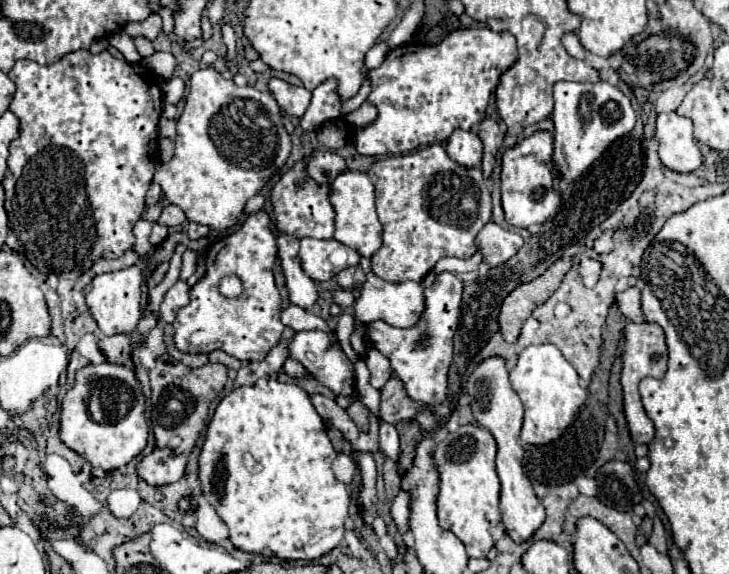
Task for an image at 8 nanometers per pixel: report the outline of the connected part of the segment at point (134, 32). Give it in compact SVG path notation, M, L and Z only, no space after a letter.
M156 12L150 14L148 18L140 20L140 22L130 22L130 24L124 26L124 32L126 32L128 36L132 36L132 38L136 38L136 36L146 36L148 40L154 40L160 30L162 30L162 18L160 18L160 14L156 14Z

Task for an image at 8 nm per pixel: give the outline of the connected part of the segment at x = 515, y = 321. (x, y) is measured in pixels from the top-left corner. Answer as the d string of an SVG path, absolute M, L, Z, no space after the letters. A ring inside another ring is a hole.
M572 258L556 260L540 278L526 282L514 288L500 306L500 334L506 342L516 342L520 336L520 328L524 320L532 314L532 310L544 304L554 290L560 286L564 274L572 268Z

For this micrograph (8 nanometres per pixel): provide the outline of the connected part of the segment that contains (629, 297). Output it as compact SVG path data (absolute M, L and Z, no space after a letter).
M632 286L624 292L618 292L616 294L616 302L620 304L620 310L622 314L630 320L630 322L644 322L644 314L642 314L642 308L640 308L640 288Z

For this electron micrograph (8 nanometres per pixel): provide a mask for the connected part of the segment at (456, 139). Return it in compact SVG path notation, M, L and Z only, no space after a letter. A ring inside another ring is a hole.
M454 130L446 144L448 156L466 168L478 168L482 162L482 142L470 130Z

